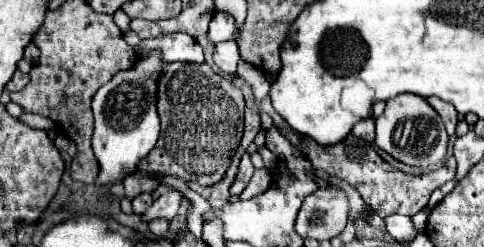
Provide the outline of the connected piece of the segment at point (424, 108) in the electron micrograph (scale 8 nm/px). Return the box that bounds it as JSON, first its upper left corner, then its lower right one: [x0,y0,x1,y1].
[375,94,447,168]

